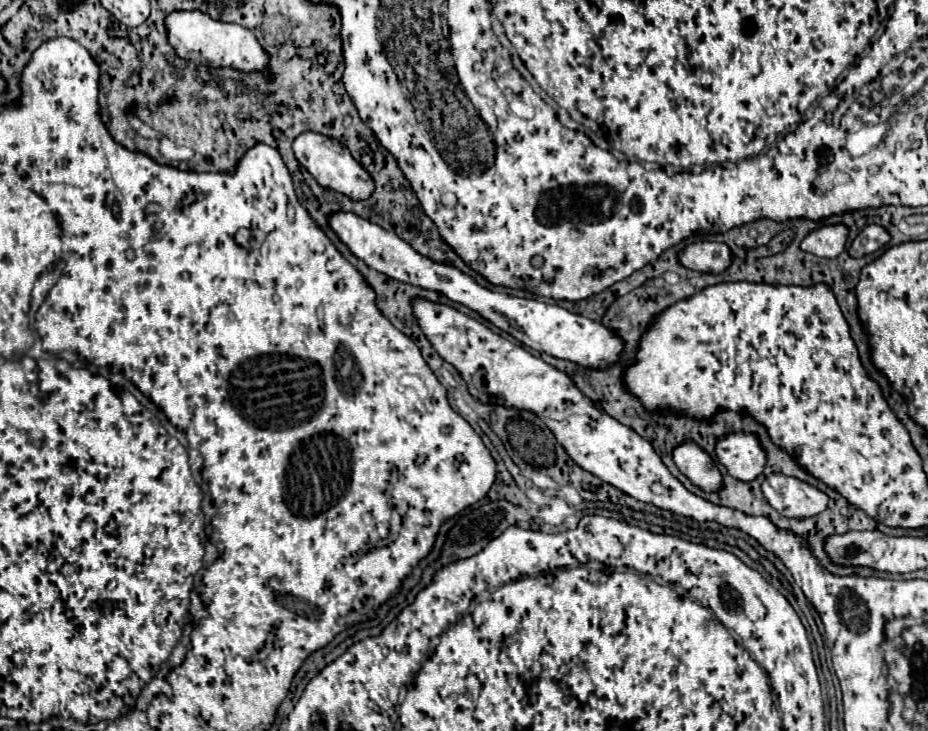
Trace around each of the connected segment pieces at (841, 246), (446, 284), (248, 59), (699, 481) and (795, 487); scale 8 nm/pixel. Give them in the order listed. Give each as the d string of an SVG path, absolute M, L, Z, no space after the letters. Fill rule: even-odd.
M837 224L837 226L823 226L819 230L813 230L801 242L799 248L815 256L837 258L845 250L845 242L847 242L847 228L843 224Z
M333 212L329 214L329 226L339 236L343 244L369 268L387 274L399 282L407 282L413 286L421 286L427 290L435 290L445 294L447 298L465 304L467 308L481 314L485 320L495 324L499 330L511 334L525 346L551 354L555 358L565 358L575 364L597 364L597 356L601 356L601 340L605 340L605 326L601 322L593 322L585 316L573 314L557 304L545 304L539 300L527 300L527 298L515 298L509 294L491 292L487 288L481 288L471 276L463 278L463 272L459 272L455 266L445 266L429 260L427 256L421 256L415 252L405 240L401 240L397 234L383 230L381 226L351 214L351 212Z
M175 10L175 12L167 14L165 28L167 28L169 44L173 46L177 56L183 60L193 60L193 62L205 64L205 66L231 66L231 68L237 68L243 72L267 68L269 54L259 46L253 32L239 24L213 20L209 14L203 14L197 10L189 10L189 12Z
M685 442L675 448L673 460L677 468L703 492L719 492L723 488L723 476L705 450L693 442Z
M771 474L761 484L767 502L787 518L811 518L827 508L827 496L817 488L781 474Z

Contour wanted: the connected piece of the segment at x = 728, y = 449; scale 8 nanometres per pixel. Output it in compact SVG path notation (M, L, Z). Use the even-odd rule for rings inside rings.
M729 434L717 442L717 460L727 472L743 482L755 480L765 466L765 452L753 434Z

